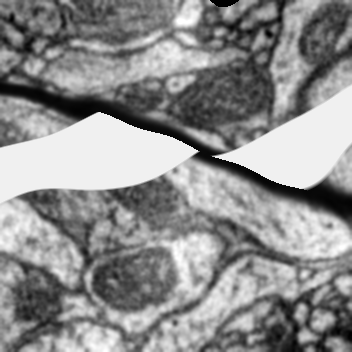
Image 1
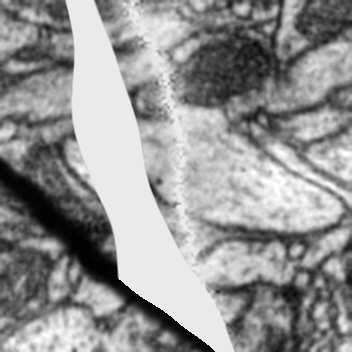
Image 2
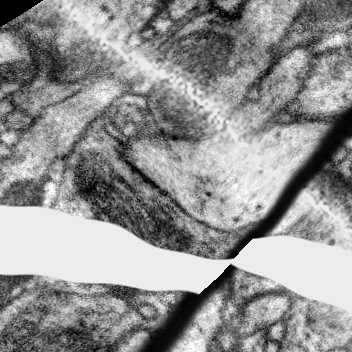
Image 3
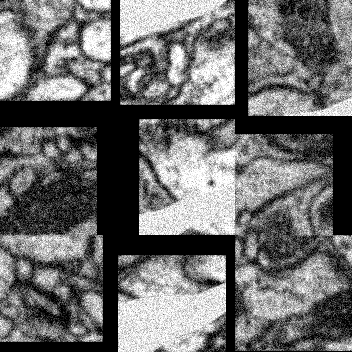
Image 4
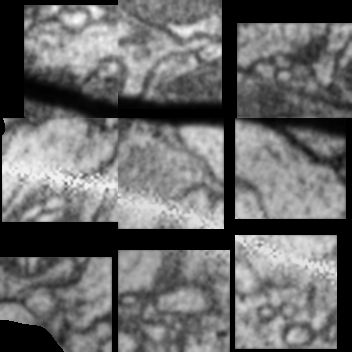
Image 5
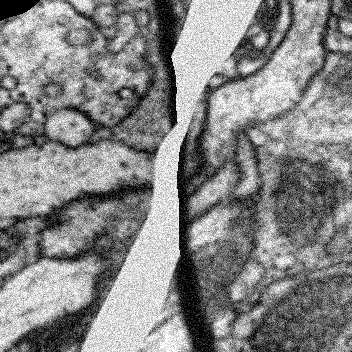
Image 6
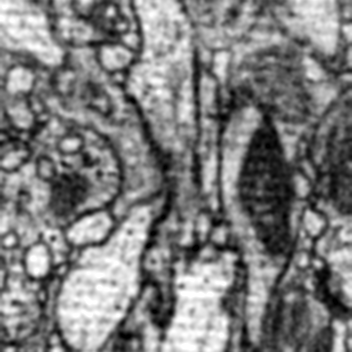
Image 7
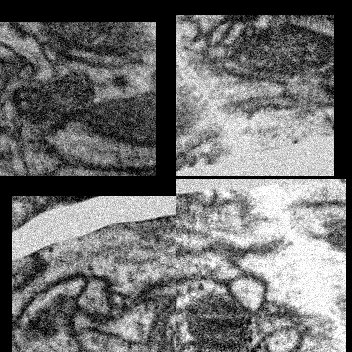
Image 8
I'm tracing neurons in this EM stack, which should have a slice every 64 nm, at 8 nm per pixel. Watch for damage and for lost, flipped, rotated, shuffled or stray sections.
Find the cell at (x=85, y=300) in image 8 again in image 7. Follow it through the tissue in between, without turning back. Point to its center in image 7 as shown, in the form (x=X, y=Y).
(x=111, y=56)

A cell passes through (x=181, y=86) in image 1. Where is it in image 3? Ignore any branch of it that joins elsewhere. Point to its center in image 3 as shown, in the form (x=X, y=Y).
(x=143, y=84)

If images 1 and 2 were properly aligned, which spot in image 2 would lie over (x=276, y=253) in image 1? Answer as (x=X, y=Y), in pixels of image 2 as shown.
(x=260, y=231)

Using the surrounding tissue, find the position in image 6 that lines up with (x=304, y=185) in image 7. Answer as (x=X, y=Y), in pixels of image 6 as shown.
(x=245, y=294)

